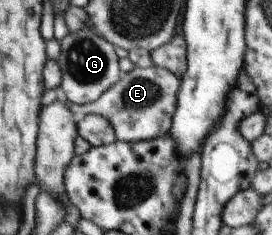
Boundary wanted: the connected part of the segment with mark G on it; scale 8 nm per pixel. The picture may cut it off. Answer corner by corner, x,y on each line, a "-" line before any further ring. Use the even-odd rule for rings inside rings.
70,30
59,44
61,52
57,63
61,70
60,88
64,90
70,102
76,104
94,102
120,80
122,72
119,67
119,58
114,51
114,45
105,38
90,30
78,32

